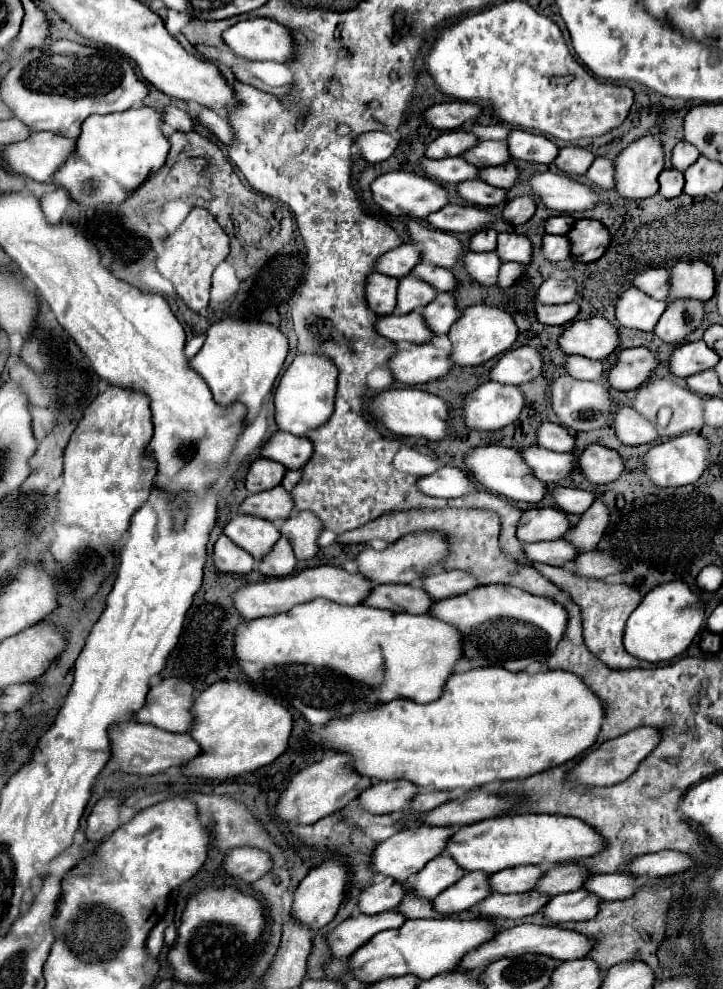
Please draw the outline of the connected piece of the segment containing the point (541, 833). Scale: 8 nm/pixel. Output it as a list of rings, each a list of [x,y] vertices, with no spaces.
[[[516,813],[460,827],[448,841],[446,853],[452,855],[464,871],[488,871],[492,875],[518,865],[558,865],[596,857],[606,845],[606,839],[594,827],[576,817]]]

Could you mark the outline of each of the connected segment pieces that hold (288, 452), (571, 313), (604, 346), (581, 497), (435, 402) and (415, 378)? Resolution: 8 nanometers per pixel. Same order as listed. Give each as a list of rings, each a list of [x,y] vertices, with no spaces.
[[[278,431],[264,447],[262,447],[262,455],[282,463],[286,469],[294,469],[300,471],[312,457],[314,447],[310,443],[310,439],[304,437],[294,437],[292,433],[284,433]]]
[[[576,301],[564,305],[536,305],[538,321],[544,325],[566,325],[576,319],[580,305]]]
[[[604,317],[574,321],[558,339],[560,349],[568,355],[606,359],[620,345],[618,329]]]
[[[556,487],[552,491],[552,497],[564,513],[574,513],[574,515],[582,515],[596,501],[596,495],[590,491],[566,489],[566,487]]]
[[[390,389],[380,393],[372,401],[372,415],[380,419],[392,433],[402,437],[426,437],[428,441],[442,441],[454,435],[446,401],[420,389]]]
[[[432,343],[408,345],[390,359],[394,379],[404,385],[420,385],[444,379],[452,367],[454,361],[450,351]]]

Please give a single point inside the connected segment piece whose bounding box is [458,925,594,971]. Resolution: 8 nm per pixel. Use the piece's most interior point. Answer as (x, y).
(562, 944)

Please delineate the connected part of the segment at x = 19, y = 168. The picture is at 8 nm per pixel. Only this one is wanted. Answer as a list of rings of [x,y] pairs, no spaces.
[[[52,131],[32,133],[20,143],[4,147],[4,163],[12,173],[28,175],[34,181],[50,181],[52,175],[76,151],[76,139]]]

